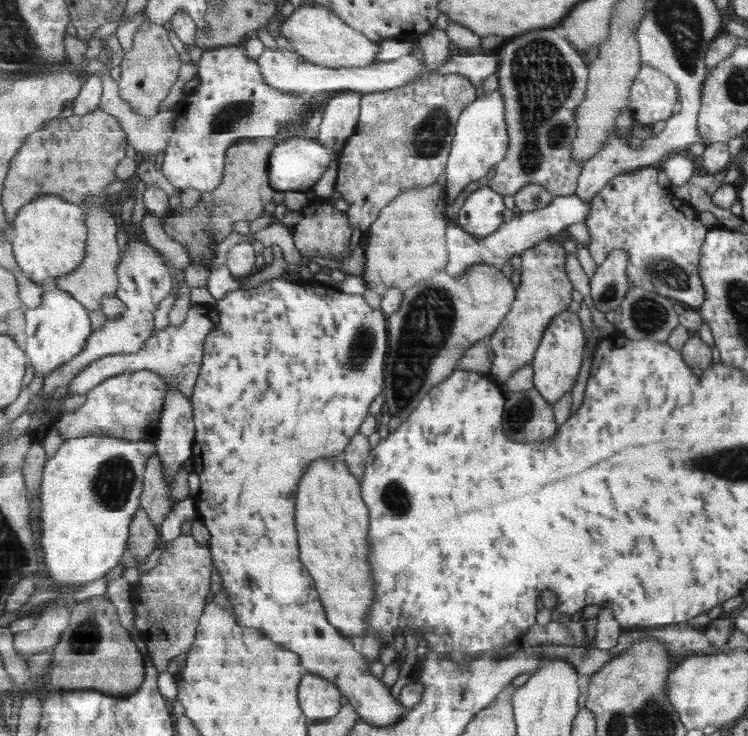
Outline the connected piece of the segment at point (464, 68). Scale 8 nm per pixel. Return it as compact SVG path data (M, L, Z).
M497 49L487 54L453 54L438 68L438 72L464 74L471 79L473 86L481 86L487 76L496 72L497 58Z

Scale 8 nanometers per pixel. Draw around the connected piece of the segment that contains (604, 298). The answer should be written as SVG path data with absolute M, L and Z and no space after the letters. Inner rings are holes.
M613 250L605 260L595 267L589 279L590 297L595 310L605 314L617 311L624 294L628 291L629 280L625 274L627 253Z

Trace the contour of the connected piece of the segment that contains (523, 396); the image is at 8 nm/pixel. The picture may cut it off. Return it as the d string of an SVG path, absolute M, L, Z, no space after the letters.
M531 388L505 392L501 427L517 442L543 442L556 433L558 425L554 423L551 403Z

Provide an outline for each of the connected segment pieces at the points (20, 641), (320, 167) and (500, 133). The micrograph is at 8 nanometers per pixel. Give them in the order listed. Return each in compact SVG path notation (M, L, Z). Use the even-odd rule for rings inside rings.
M61 604L55 608L48 608L41 613L37 619L35 628L25 632L15 632L13 634L13 646L20 655L36 655L52 653L61 640L63 632L69 628L72 611Z
M310 134L305 138L287 138L279 140L272 150L269 161L269 182L273 190L287 192L293 190L312 195L313 187L321 181L330 164L338 158L338 151L323 146L317 138Z
M498 89L483 92L461 113L446 170L445 191L448 205L455 204L461 192L494 168L508 150L507 123L503 122L503 95Z

